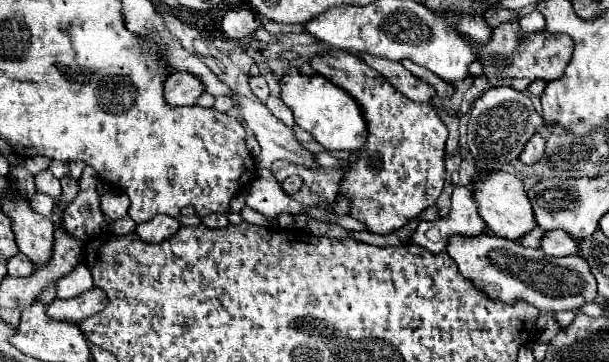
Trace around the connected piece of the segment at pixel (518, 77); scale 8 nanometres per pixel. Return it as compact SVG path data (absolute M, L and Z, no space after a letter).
M501 24L499 28L493 28L489 44L479 52L479 62L485 66L485 76L489 78L491 86L509 86L523 92L535 78L543 78L549 82L563 76L563 70L573 54L573 40L567 34L531 34L525 38L525 44L519 48L519 52L515 52L517 36L517 24Z

